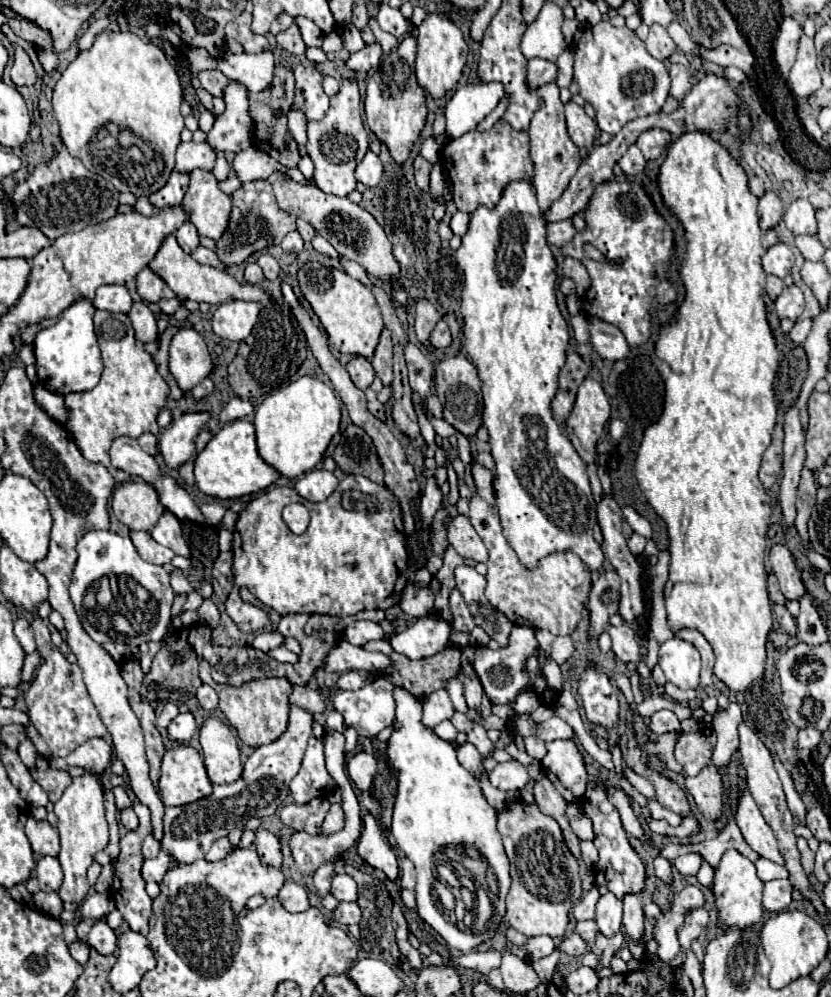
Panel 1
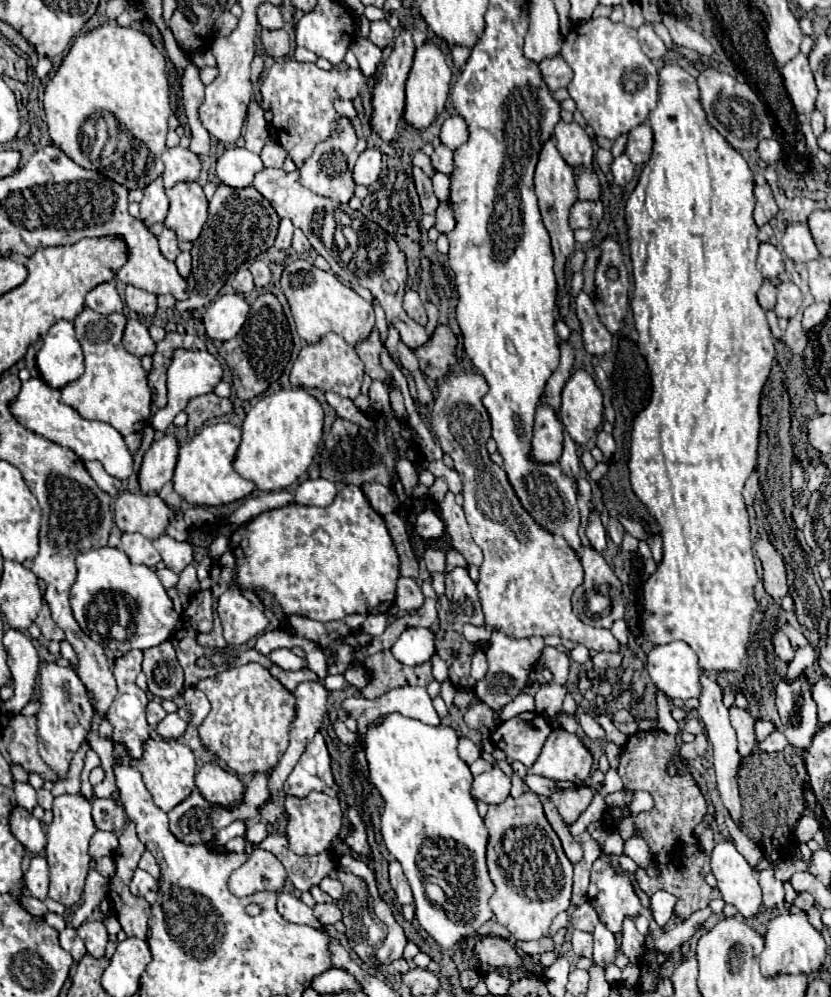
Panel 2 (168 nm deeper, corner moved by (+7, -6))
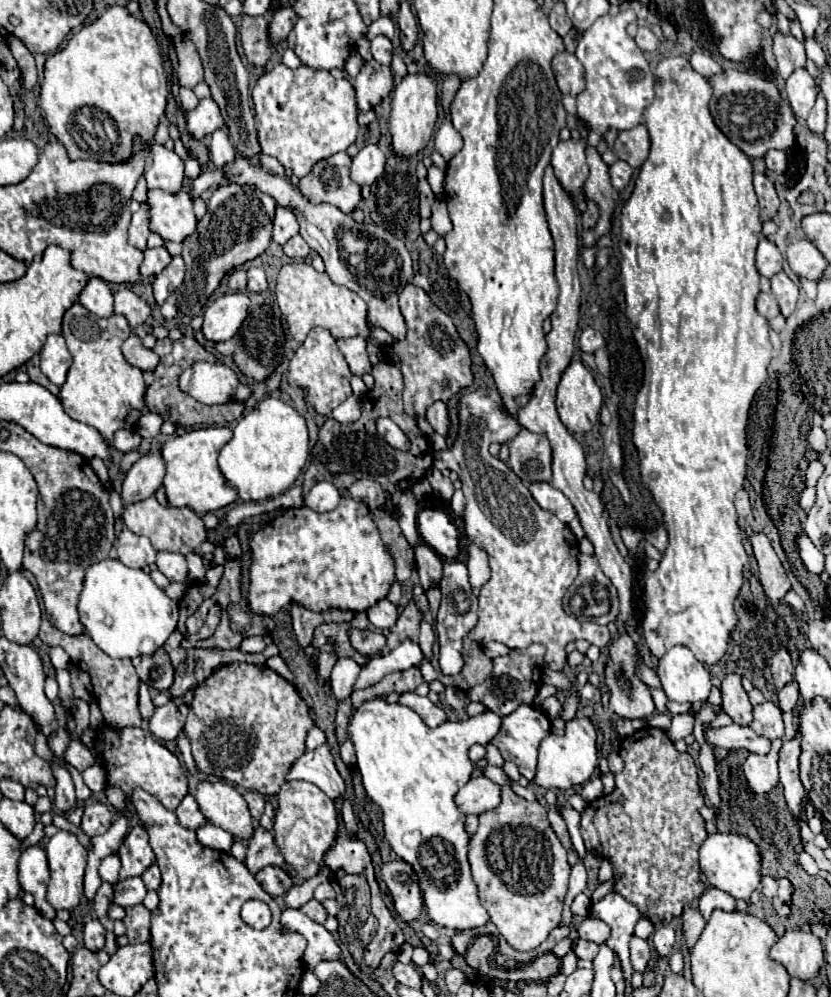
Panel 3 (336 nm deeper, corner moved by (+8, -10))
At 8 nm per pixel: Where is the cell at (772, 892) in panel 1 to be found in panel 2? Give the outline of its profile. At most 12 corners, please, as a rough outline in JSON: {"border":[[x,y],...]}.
{"border":[[770,870],[760,872],[768,910],[784,904],[784,886]]}

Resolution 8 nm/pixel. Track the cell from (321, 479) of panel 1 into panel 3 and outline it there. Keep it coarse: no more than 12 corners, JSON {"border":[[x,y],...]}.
{"border":[[319,482],[305,498],[315,512],[337,508],[341,494],[333,484]]}

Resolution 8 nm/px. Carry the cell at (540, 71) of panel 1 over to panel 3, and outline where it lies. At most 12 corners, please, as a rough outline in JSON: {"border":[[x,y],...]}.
{"border":[[561,52],[553,72],[563,94],[577,96],[585,88],[581,62]]}

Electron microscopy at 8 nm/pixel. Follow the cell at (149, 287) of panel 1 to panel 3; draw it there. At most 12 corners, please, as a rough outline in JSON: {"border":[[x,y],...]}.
{"border":[[131,288],[115,292],[113,312],[137,328],[151,314]]}

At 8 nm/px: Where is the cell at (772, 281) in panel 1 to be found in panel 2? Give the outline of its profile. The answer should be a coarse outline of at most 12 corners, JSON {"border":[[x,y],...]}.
{"border":[[764,282],[758,302],[764,310],[776,304],[776,286]]}

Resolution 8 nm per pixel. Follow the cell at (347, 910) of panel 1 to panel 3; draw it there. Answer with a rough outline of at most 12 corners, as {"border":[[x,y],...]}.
{"border":[[317,900],[305,902],[299,910],[323,924],[327,912]]}

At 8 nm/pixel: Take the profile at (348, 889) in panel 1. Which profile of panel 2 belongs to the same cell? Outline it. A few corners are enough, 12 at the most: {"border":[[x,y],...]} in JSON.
{"border":[[330,876],[320,882],[328,896],[340,900],[344,894],[342,882]]}

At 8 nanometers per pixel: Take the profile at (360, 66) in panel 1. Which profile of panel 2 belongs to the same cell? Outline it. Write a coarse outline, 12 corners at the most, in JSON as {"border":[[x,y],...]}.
{"border":[[280,60],[260,86],[268,130],[300,166],[332,134],[360,68]]}

